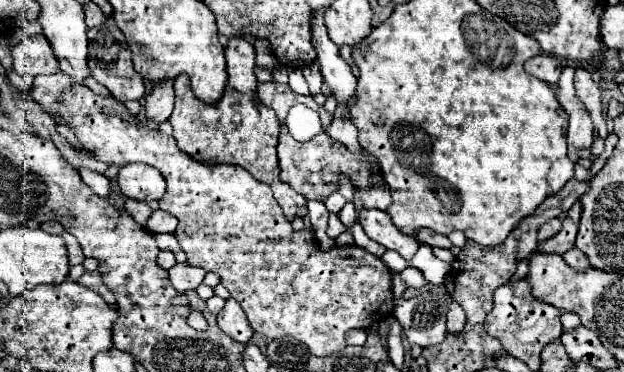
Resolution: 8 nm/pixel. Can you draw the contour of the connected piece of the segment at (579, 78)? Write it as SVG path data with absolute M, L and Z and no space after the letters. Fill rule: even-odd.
M577 67L575 69L575 89L577 89L577 97L589 109L593 125L597 127L599 137L605 139L607 137L607 125L605 125L603 105L601 105L601 89L591 79L591 71L589 69L585 69L585 67Z

